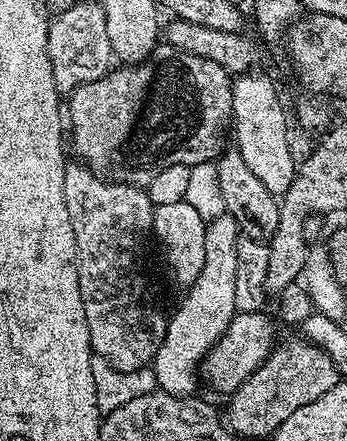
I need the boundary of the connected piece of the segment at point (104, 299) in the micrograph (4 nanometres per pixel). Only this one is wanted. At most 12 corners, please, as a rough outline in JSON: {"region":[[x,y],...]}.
{"region":[[65,167],[92,351],[155,361],[168,316],[148,297],[143,187]]}

